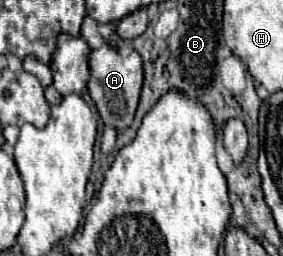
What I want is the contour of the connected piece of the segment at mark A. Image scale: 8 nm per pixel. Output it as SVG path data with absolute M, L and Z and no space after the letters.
M103 42L101 48L95 48L89 52L87 62L89 62L89 70L91 70L91 80L87 84L87 90L101 114L103 122L117 130L127 128L133 122L133 114L135 114L135 108L139 102L139 92L141 92L141 84L143 84L141 58L119 56L115 48L111 48L107 42Z

